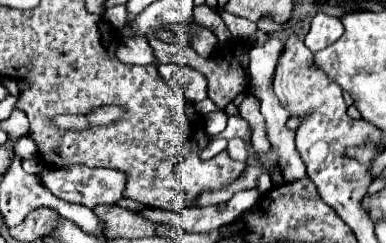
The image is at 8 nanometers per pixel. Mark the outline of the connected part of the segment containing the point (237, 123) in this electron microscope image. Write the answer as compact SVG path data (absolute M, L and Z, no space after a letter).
M229 116L227 128L225 128L219 136L215 136L215 138L227 138L227 140L231 140L231 138L241 138L241 140L245 140L245 142L251 144L249 124L247 124L243 118L239 118L239 116Z

